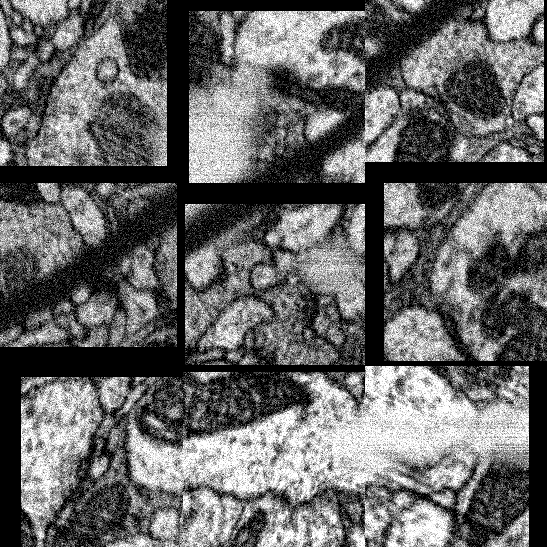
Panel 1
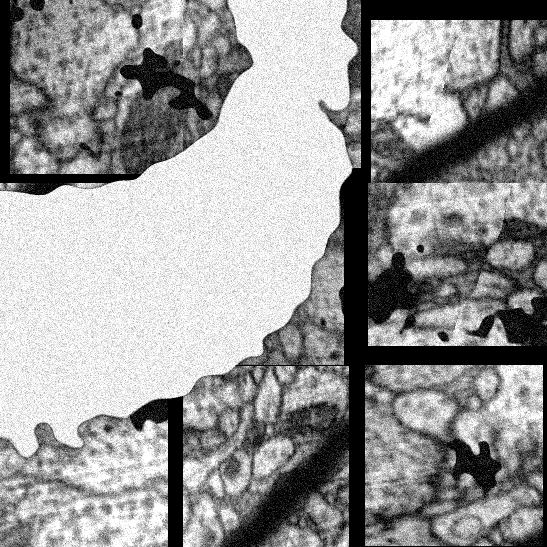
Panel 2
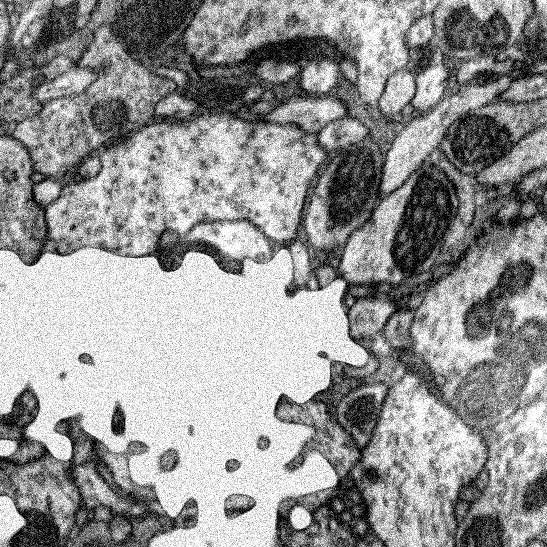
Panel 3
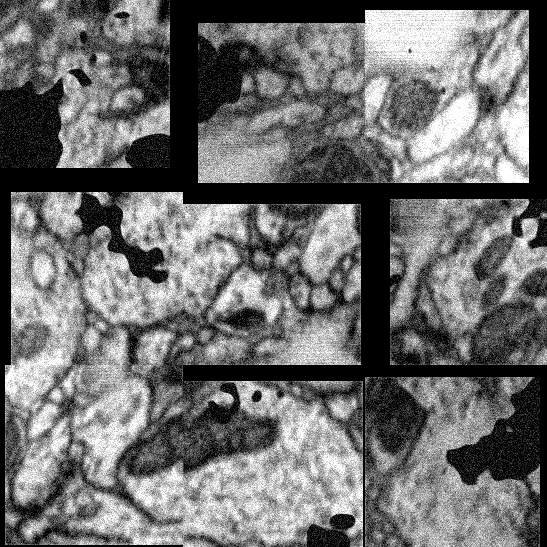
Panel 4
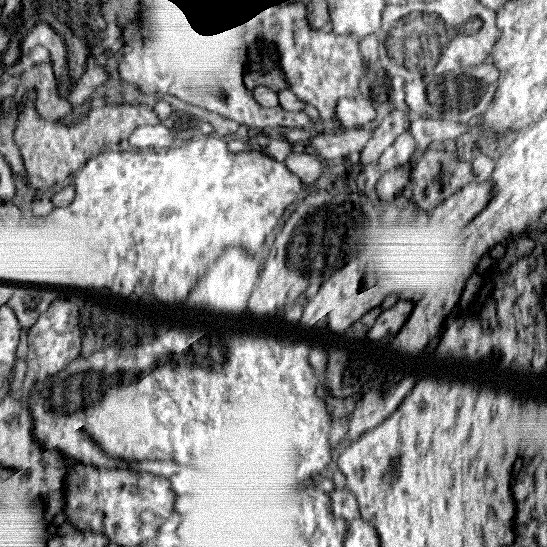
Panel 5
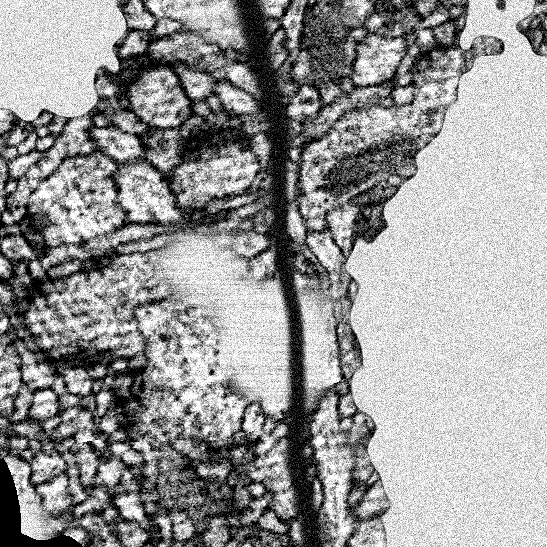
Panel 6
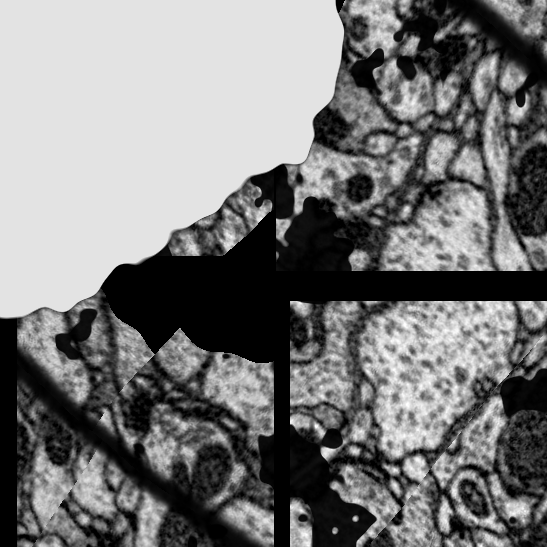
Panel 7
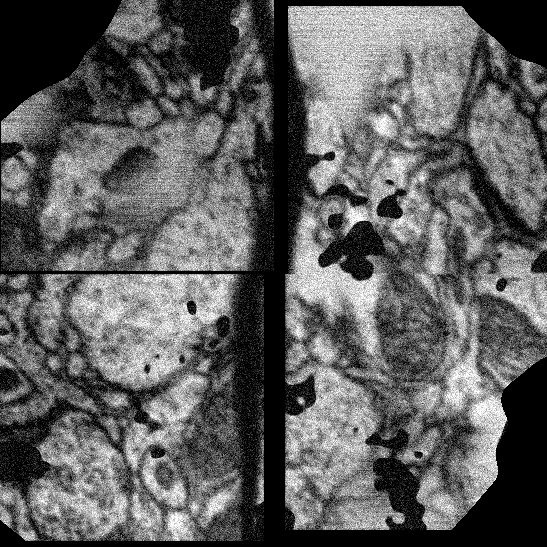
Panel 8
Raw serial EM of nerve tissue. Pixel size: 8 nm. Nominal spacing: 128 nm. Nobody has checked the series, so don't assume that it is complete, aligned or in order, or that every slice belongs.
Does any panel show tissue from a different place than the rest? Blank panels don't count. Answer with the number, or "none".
6

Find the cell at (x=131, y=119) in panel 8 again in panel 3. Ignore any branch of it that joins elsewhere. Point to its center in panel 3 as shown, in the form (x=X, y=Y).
(x=275, y=72)

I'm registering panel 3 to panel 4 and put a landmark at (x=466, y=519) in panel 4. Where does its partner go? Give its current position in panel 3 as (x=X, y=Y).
(x=410, y=516)

